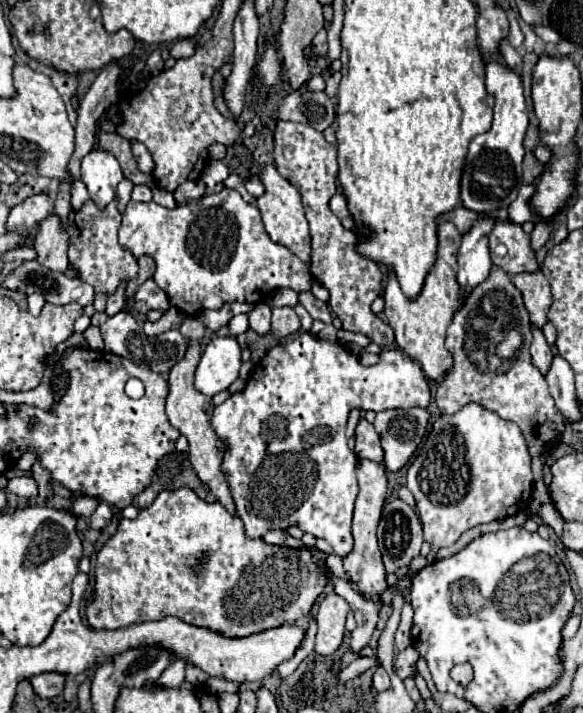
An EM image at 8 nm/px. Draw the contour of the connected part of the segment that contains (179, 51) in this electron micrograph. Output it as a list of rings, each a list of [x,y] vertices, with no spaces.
[[[183,38],[183,40],[177,40],[173,46],[171,46],[171,56],[173,58],[189,58],[189,56],[193,56],[193,52],[197,50],[197,42],[195,40],[191,40],[191,38]]]

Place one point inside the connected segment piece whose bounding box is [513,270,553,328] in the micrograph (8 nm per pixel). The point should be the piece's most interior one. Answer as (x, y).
(535, 289)

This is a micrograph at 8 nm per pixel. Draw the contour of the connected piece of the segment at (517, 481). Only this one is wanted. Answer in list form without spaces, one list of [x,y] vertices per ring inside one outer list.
[[[471,402],[451,416],[439,416],[431,424],[431,432],[425,440],[425,446],[419,450],[419,454],[413,458],[407,470],[405,486],[415,496],[417,512],[425,528],[425,540],[431,544],[427,560],[433,562],[435,552],[443,546],[455,544],[465,530],[483,522],[501,520],[529,506],[533,486],[531,454],[517,424],[513,424],[511,420],[503,420],[495,412],[489,412],[479,404]]]

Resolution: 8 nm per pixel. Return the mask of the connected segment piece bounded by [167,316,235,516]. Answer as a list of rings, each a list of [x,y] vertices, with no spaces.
[[[185,318],[181,324],[181,334],[191,338],[191,346],[185,354],[185,358],[175,364],[169,372],[169,396],[167,396],[167,418],[169,422],[189,440],[189,460],[197,472],[197,476],[211,488],[213,496],[227,508],[229,514],[235,516],[235,504],[233,504],[233,496],[229,492],[229,484],[225,480],[225,474],[221,472],[221,460],[227,452],[227,444],[223,440],[217,438],[217,434],[213,432],[211,424],[209,424],[209,416],[213,416],[213,400],[201,392],[195,390],[193,378],[195,378],[195,370],[201,358],[201,338],[205,336],[205,324],[201,324],[199,318]]]

